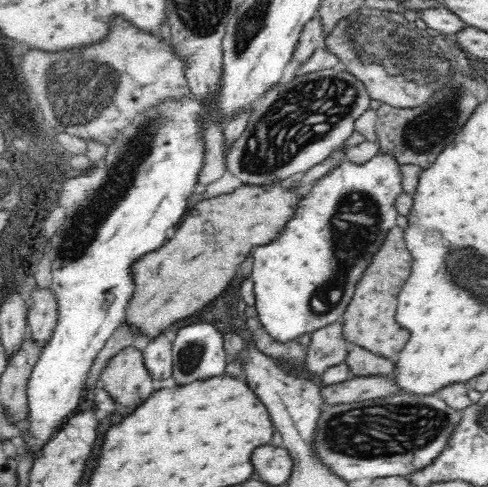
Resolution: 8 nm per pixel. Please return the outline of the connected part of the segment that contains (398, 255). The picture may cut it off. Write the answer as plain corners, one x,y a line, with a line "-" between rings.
394,227
382,247
376,251
370,267
364,271
362,279
356,285
356,293
346,309
346,313
342,315
344,323
344,337
356,346
360,346
376,355
380,353
384,357
397,357
396,353
400,353
406,345
406,341
410,339
410,332
402,327
398,327
398,323
394,321
394,313
396,313
396,299
398,299
398,291
404,285
404,281
410,275
410,251
406,251
404,245
404,229

